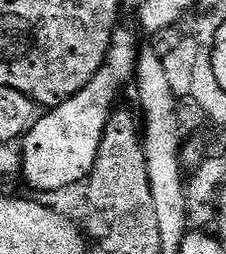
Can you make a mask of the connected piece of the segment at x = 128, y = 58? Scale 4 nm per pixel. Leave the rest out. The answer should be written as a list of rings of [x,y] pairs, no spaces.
[[[124,26],[117,27],[98,74],[78,94],[41,115],[20,144],[24,178],[30,187],[40,192],[58,192],[78,183],[81,185],[91,175],[105,126],[119,103],[122,88],[135,79],[139,57],[135,34]]]

